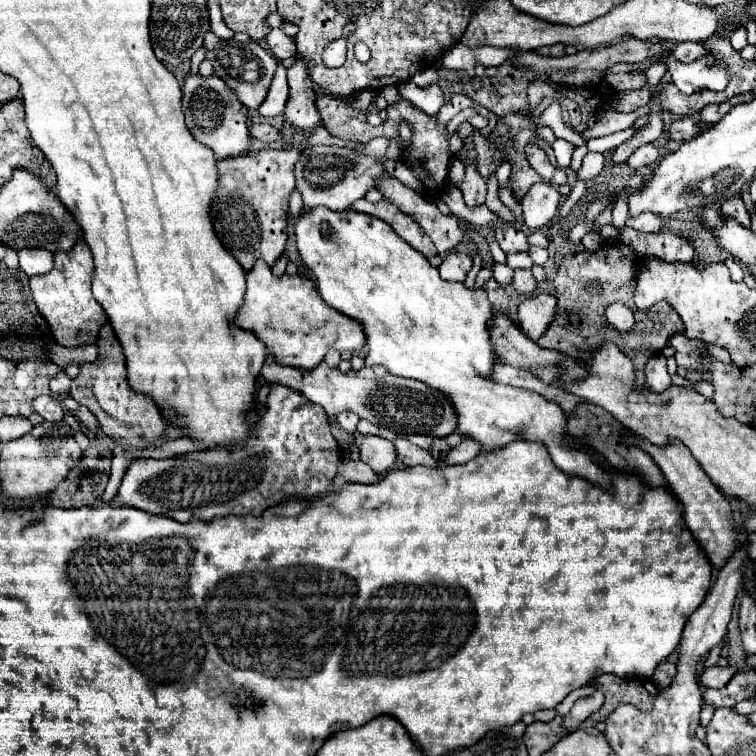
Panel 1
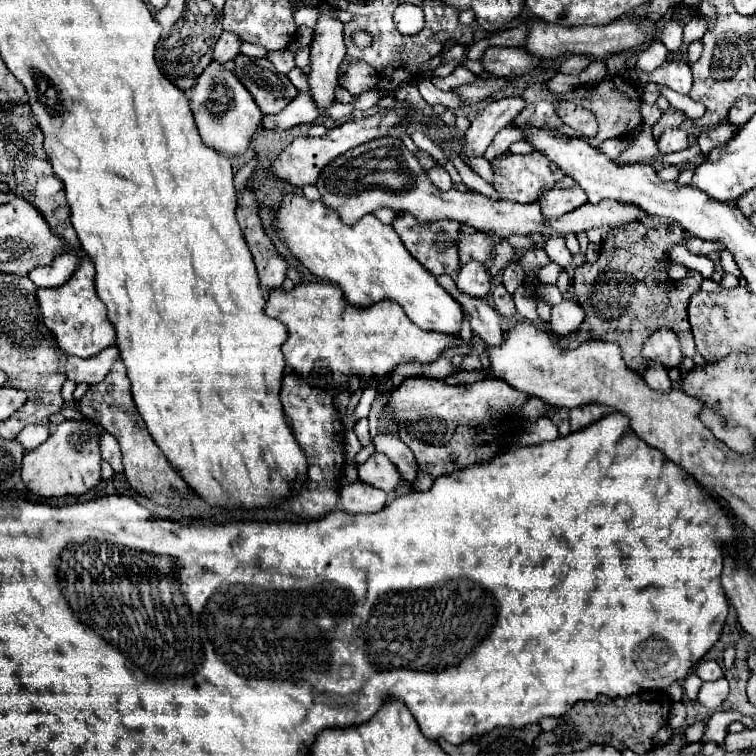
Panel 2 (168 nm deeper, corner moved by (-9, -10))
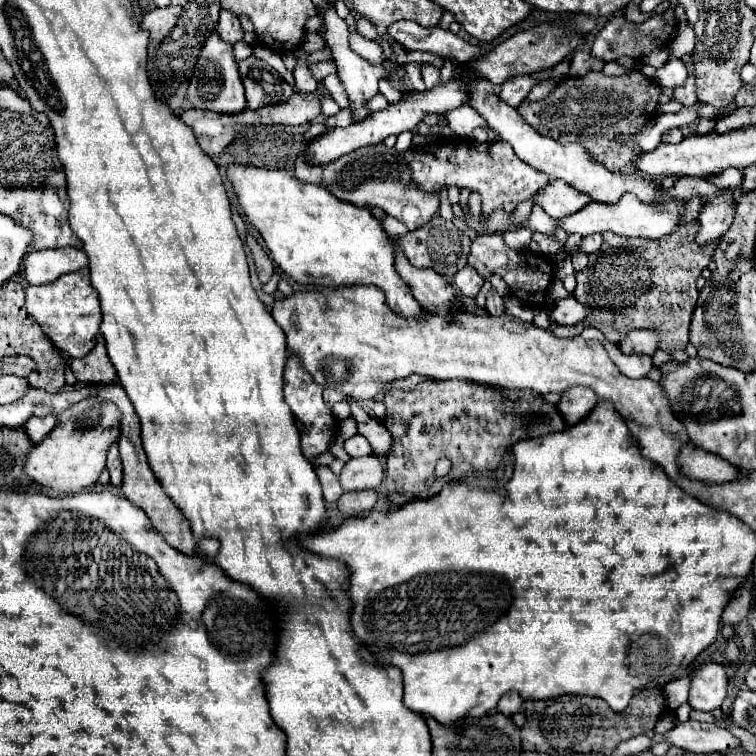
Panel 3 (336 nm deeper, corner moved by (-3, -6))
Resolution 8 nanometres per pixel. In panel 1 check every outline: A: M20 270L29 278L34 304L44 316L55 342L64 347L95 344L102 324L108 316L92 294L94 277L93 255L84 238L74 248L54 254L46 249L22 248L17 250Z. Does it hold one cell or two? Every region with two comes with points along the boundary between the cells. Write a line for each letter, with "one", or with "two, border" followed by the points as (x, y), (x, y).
A: two, border (53, 254), (52, 265), (49, 271), (28, 277)

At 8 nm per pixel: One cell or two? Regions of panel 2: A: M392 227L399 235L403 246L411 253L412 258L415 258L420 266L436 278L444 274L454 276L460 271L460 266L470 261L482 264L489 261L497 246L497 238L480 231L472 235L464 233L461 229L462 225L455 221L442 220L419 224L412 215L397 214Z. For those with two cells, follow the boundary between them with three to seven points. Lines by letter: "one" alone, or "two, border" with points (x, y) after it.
A: two, border (461, 232), (457, 237), (460, 265)

